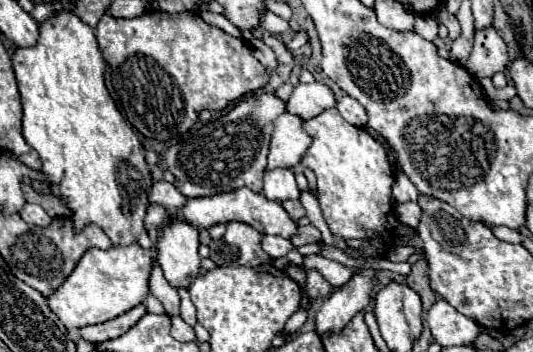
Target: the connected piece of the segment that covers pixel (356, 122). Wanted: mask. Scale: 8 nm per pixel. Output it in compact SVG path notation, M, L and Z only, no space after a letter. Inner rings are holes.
M343 96L337 102L337 110L353 126L365 126L367 124L367 112L365 112L365 108L355 98L351 98L351 96Z

